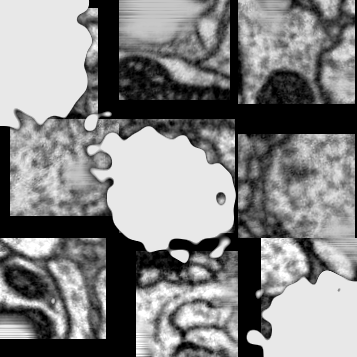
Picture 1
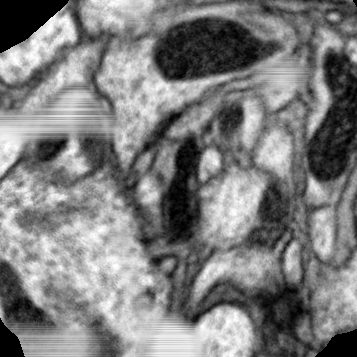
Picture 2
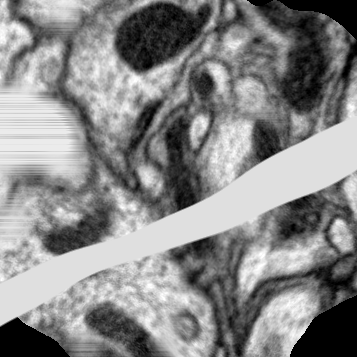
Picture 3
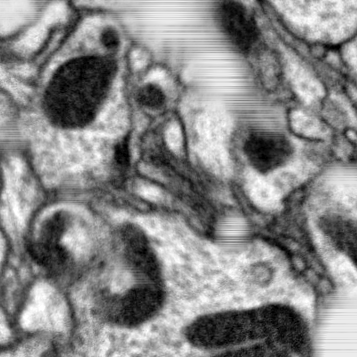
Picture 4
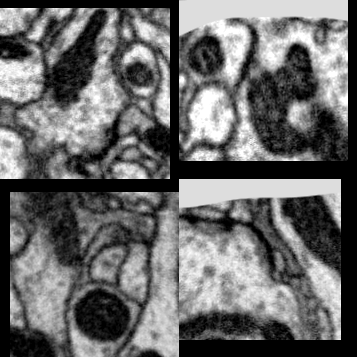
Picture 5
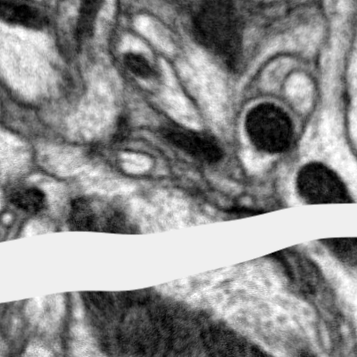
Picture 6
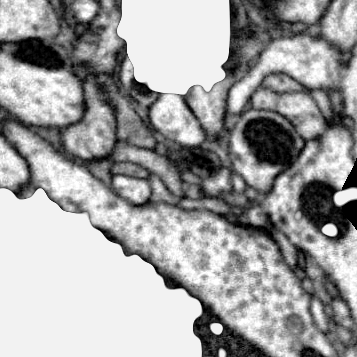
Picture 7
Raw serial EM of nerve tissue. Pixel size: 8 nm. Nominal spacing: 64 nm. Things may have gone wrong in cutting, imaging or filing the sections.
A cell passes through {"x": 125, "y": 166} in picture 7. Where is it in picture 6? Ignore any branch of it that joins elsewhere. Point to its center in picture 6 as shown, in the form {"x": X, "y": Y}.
{"x": 138, "y": 145}

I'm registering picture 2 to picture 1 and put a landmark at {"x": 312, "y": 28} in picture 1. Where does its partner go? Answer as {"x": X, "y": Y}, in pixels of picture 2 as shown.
{"x": 107, "y": 66}

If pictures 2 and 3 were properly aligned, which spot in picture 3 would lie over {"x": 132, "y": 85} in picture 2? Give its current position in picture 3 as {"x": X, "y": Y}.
{"x": 103, "y": 84}

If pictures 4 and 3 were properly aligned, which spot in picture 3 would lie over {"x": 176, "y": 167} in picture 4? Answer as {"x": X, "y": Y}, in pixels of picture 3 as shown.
{"x": 185, "y": 153}

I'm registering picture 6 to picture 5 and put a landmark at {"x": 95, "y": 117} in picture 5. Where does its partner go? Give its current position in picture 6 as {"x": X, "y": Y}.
{"x": 105, "y": 112}

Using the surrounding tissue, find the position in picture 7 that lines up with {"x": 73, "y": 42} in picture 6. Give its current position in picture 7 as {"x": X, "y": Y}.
{"x": 80, "y": 74}

